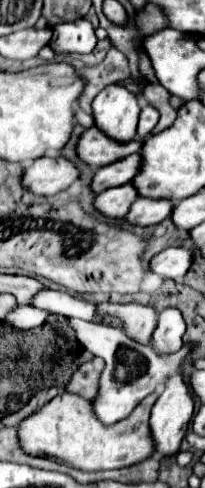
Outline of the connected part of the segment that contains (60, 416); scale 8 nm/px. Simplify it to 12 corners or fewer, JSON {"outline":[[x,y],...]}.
{"outline":[[58,394],[18,424],[20,448],[76,470],[152,454],[146,396],[104,426],[90,400]]}

